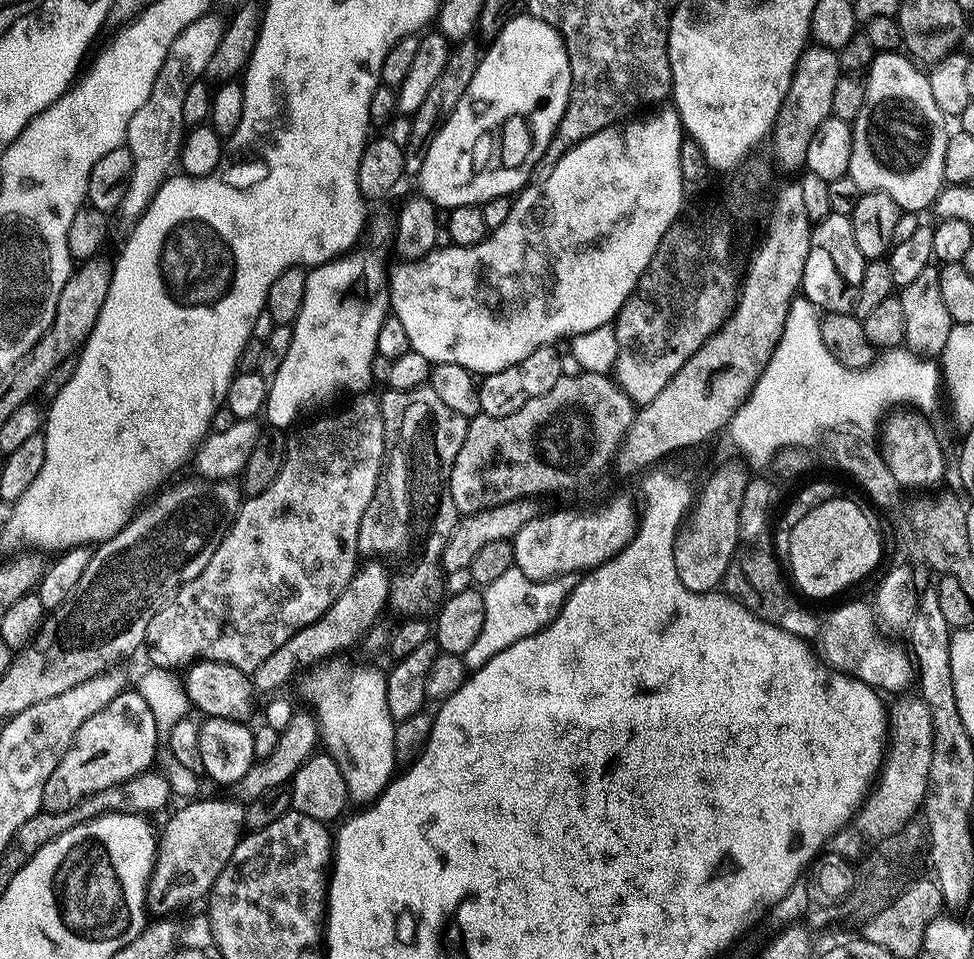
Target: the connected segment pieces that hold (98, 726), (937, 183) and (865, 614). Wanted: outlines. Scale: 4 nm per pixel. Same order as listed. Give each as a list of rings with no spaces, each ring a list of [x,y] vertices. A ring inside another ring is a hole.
[[[125,690],[110,702],[94,718],[82,722],[82,730],[74,738],[70,750],[58,762],[46,790],[42,790],[43,811],[61,812],[70,810],[75,804],[82,804],[89,796],[98,794],[110,786],[124,784],[140,772],[147,772],[153,767],[152,759],[156,756],[156,736],[158,729],[146,698],[138,690]]]
[[[903,51],[876,53],[872,65],[866,70],[862,110],[858,110],[858,118],[851,121],[852,149],[847,174],[858,182],[861,193],[890,194],[901,210],[917,214],[923,213],[923,208],[931,209],[941,188],[945,187],[946,146],[950,135],[949,117],[945,116],[938,102],[934,102],[927,75],[919,70]]]
[[[852,600],[841,608],[836,608],[828,617],[823,617],[818,628],[818,645],[823,663],[829,668],[855,676],[857,680],[870,685],[881,693],[900,694],[908,683],[914,680],[914,660],[896,645],[882,644],[876,637],[878,617],[873,605],[864,600]]]

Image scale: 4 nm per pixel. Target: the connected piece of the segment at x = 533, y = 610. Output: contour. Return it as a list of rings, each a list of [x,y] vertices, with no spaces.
[[[513,566],[495,582],[490,582],[483,589],[486,618],[482,618],[482,630],[462,657],[465,669],[475,670],[486,666],[486,662],[490,662],[494,654],[506,650],[506,646],[514,646],[514,642],[522,642],[522,638],[530,638],[550,626],[554,618],[558,618],[580,578],[581,573],[567,572],[549,580],[531,580],[522,574],[520,568]]]

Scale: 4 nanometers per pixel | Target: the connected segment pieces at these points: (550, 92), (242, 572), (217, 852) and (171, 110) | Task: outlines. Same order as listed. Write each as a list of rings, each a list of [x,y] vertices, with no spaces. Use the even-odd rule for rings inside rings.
[[[517,14],[502,26],[502,30],[491,41],[492,44],[480,57],[478,70],[474,70],[474,78],[470,78],[470,86],[466,86],[466,94],[462,94],[462,102],[453,112],[444,119],[436,132],[436,137],[430,142],[426,150],[426,162],[422,162],[422,170],[418,177],[420,183],[419,191],[427,196],[433,204],[441,209],[457,208],[458,206],[477,206],[485,204],[490,198],[499,196],[512,196],[519,193],[525,187],[526,182],[533,179],[532,166],[540,160],[540,153],[548,145],[549,135],[556,131],[560,120],[564,117],[564,111],[568,105],[568,95],[572,89],[572,71],[570,70],[570,58],[566,54],[564,39],[561,38],[556,29],[551,28],[546,22],[527,14]]]
[[[353,395],[349,399],[352,401],[345,408],[340,408],[337,412],[330,413],[329,416],[320,416],[317,420],[310,421],[305,428],[297,427],[291,433],[293,436],[287,437],[284,445],[284,461],[274,482],[270,482],[270,486],[266,486],[266,490],[262,490],[262,494],[247,497],[243,501],[245,504],[231,517],[228,532],[222,538],[218,550],[214,550],[210,562],[206,562],[206,570],[202,570],[202,574],[198,574],[198,578],[186,582],[186,586],[182,586],[178,590],[176,597],[166,606],[162,606],[162,610],[158,614],[154,614],[154,618],[150,618],[150,626],[146,626],[146,638],[144,639],[146,649],[148,648],[149,661],[147,663],[149,665],[171,669],[172,664],[187,666],[198,660],[217,660],[250,674],[258,666],[262,666],[262,662],[266,662],[266,658],[270,658],[270,654],[274,654],[274,650],[278,650],[278,646],[290,642],[290,638],[294,638],[294,634],[298,634],[298,630],[321,620],[330,610],[330,606],[334,606],[338,594],[342,594],[342,590],[346,590],[346,586],[352,581],[358,561],[361,559],[358,530],[362,526],[362,514],[366,514],[366,506],[370,506],[370,502],[374,498],[376,486],[380,482],[384,467],[382,410],[379,399],[375,395],[373,397],[368,395]]]
[[[204,799],[181,803],[181,808],[165,822],[164,829],[159,829],[156,864],[146,893],[147,907],[156,914],[172,914],[175,908],[207,897],[218,874],[226,870],[226,862],[230,862],[245,831],[245,805],[239,799]]]
[[[205,14],[178,38],[174,38],[170,51],[166,54],[166,62],[162,62],[162,70],[158,70],[158,78],[154,78],[154,90],[142,107],[130,118],[126,147],[132,155],[132,173],[126,190],[126,198],[122,198],[118,209],[120,224],[124,230],[131,230],[142,218],[150,202],[158,194],[165,180],[173,175],[180,158],[180,142],[184,138],[186,125],[182,118],[182,105],[186,99],[186,90],[194,86],[196,80],[207,73],[210,57],[218,50],[218,42],[224,33],[224,24],[213,14]]]

